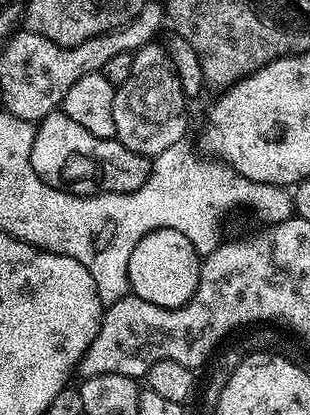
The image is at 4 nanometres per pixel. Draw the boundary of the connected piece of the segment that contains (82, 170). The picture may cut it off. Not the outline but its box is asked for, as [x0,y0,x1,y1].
[56,112,151,194]

